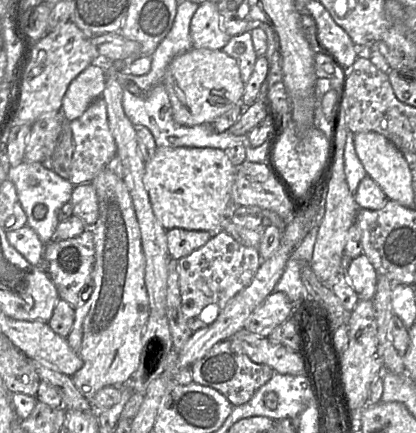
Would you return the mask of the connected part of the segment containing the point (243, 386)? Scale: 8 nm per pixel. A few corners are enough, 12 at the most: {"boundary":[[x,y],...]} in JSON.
{"boundary":[[231,339],[190,369],[194,383],[233,407],[247,403],[275,373]]}

